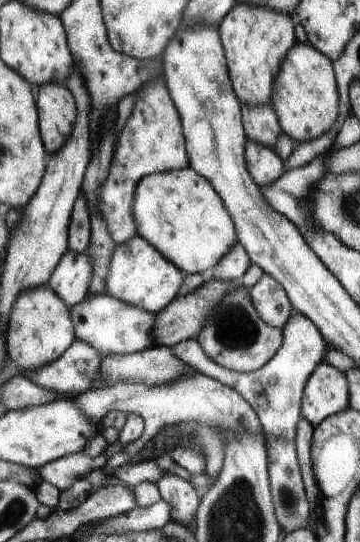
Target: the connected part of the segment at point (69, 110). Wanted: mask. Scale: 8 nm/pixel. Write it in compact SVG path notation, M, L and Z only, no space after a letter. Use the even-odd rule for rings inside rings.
M53 81L35 90L43 145L49 155L57 153L71 137L77 121L75 97L66 85Z

